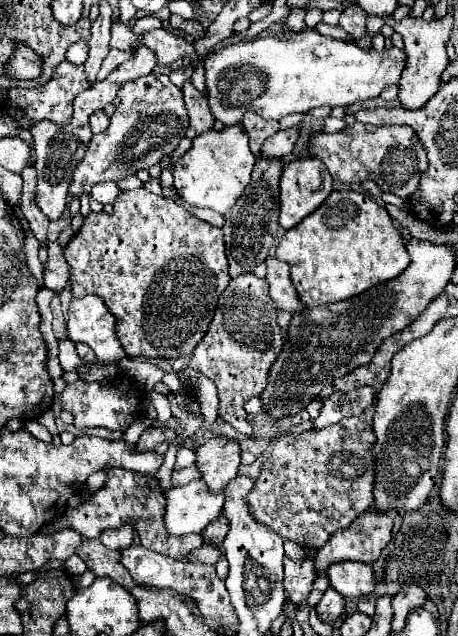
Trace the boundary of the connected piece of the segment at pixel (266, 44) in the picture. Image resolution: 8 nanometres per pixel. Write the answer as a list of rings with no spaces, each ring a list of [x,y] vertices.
[[[305,29],[299,33],[283,31],[269,37],[257,37],[253,41],[239,41],[223,47],[221,51],[211,53],[205,61],[205,83],[207,83],[207,99],[213,117],[225,125],[239,125],[247,111],[259,113],[263,119],[281,119],[291,113],[307,113],[315,107],[329,105],[353,105],[365,99],[379,97],[387,85],[397,85],[401,71],[405,65],[405,51],[401,49],[385,49],[377,53],[375,49],[363,51],[355,43],[335,41],[317,31]]]

